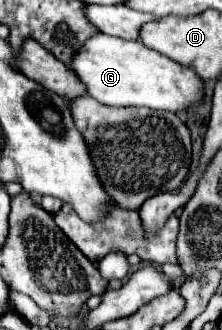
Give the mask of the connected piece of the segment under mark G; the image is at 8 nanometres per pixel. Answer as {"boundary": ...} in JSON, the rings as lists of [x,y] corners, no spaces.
{"boundary":[[[98,33],[74,55],[70,67],[96,101],[112,107],[148,107],[182,113],[204,99],[204,83],[196,71],[160,55],[142,41],[126,41]]]}

